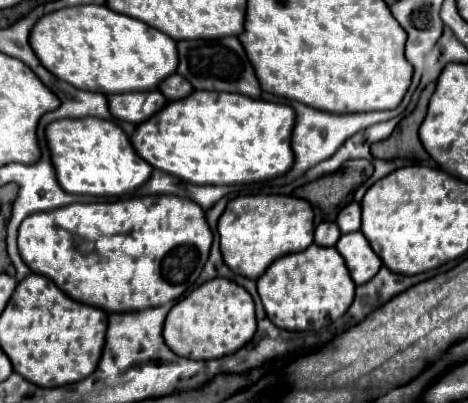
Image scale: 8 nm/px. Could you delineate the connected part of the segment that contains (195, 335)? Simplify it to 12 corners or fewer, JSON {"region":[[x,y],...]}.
{"region":[[232,280],[198,286],[168,312],[166,346],[190,360],[238,352],[256,332]]}

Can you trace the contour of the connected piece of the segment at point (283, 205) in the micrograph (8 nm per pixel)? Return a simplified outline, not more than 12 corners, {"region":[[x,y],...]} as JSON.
{"region":[[238,196],[220,216],[222,256],[258,280],[314,242],[302,198]]}

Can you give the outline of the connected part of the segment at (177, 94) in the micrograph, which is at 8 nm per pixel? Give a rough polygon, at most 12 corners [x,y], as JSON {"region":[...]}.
{"region":[[168,76],[158,88],[168,100],[194,92],[184,76]]}

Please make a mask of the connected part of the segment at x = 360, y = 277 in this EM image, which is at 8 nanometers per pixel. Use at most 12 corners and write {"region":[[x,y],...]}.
{"region":[[362,232],[344,234],[336,250],[358,286],[382,268]]}

